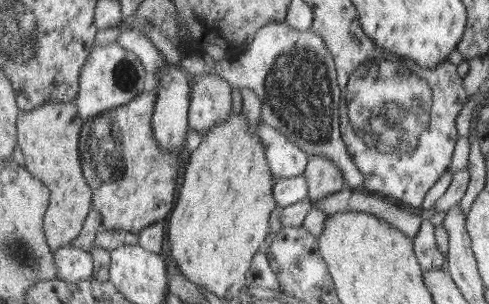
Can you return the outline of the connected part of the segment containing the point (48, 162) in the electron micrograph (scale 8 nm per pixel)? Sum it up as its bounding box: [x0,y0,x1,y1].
[18,101,93,250]

